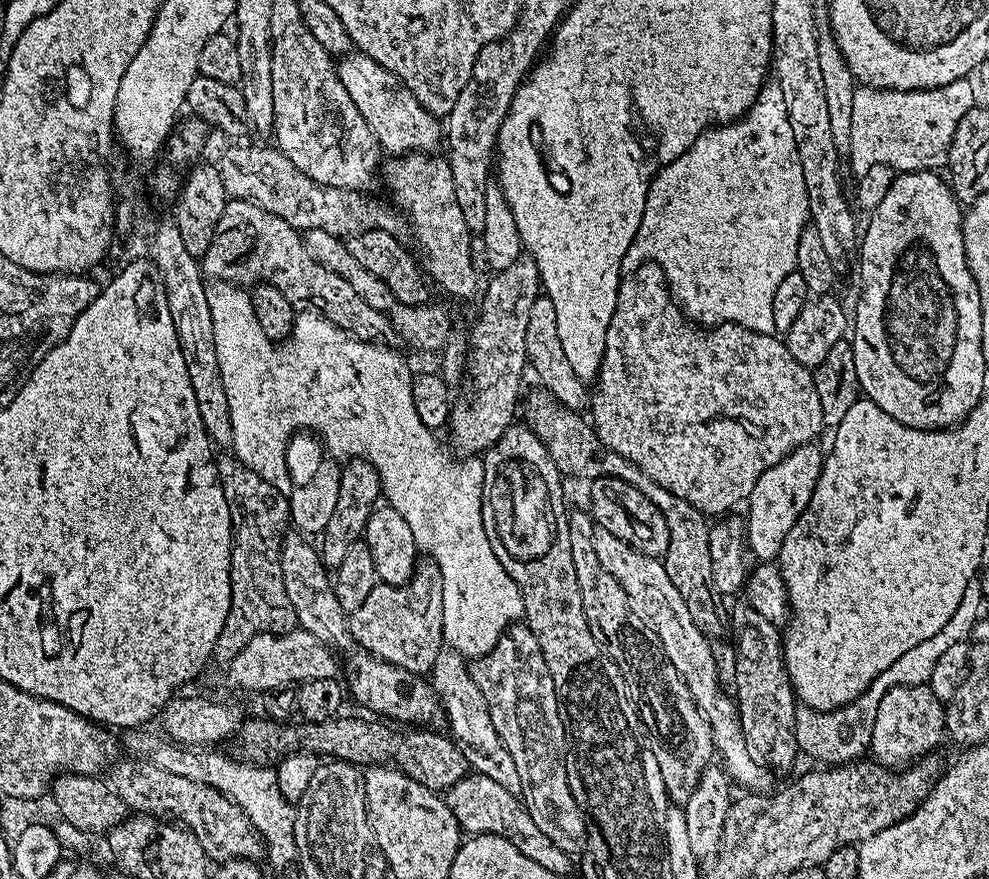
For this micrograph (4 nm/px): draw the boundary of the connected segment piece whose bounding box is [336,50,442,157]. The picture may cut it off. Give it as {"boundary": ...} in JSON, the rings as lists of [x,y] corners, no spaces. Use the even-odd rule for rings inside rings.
{"boundary":[[[359,50],[339,57],[336,64],[336,75],[342,86],[346,86],[346,94],[350,94],[354,106],[358,106],[358,114],[366,118],[366,126],[370,126],[373,138],[385,153],[393,157],[405,154],[432,154],[442,144],[442,124],[437,117],[426,111],[410,94],[410,90],[390,70],[386,70],[374,58],[365,56]]]}

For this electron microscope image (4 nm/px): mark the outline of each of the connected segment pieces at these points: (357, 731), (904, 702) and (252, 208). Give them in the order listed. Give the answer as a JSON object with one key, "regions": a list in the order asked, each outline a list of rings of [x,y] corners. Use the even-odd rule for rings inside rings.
{"regions":[[[[341,714],[335,720],[308,724],[307,751],[320,758],[335,758],[337,761],[348,761],[357,766],[391,765],[414,778],[414,782],[437,794],[447,793],[448,789],[454,786],[454,782],[469,775],[468,759],[451,735],[443,731],[440,733],[440,730],[429,730],[424,726],[415,730],[404,730],[408,732],[395,732],[394,729],[387,728],[392,726],[379,719],[368,719],[372,720],[359,720],[356,716]]],[[[899,684],[879,693],[880,701],[876,707],[876,717],[872,720],[872,742],[870,756],[881,768],[900,770],[921,758],[927,757],[931,748],[936,748],[946,736],[944,714],[946,704],[941,697],[932,691],[928,684]]],[[[229,199],[216,227],[216,236],[210,242],[210,250],[202,257],[202,272],[205,277],[237,286],[252,286],[257,282],[272,284],[292,305],[308,304],[304,306],[319,312],[355,340],[380,342],[385,339],[383,336],[393,335],[389,317],[372,310],[342,275],[316,261],[304,245],[303,235],[292,228],[290,222],[249,200]]]]}

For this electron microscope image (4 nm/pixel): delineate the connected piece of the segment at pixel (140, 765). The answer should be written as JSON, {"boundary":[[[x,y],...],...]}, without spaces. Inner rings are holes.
{"boundary":[[[133,758],[117,761],[109,771],[108,781],[113,790],[124,802],[129,811],[136,814],[174,819],[183,824],[198,838],[209,861],[226,860],[259,861],[265,855],[266,845],[257,834],[256,828],[248,820],[246,813],[211,787],[156,768],[150,762]],[[260,856],[260,857],[259,857]]]}

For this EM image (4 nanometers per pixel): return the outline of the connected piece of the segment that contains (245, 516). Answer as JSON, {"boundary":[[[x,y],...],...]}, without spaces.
{"boundary":[[[227,455],[216,456],[216,469],[224,483],[234,529],[230,614],[226,618],[226,626],[222,626],[222,634],[218,634],[214,653],[215,659],[221,662],[235,658],[252,636],[263,632],[279,634],[297,627],[294,608],[283,585],[278,551],[290,524],[289,497],[274,490],[274,486],[254,474],[254,470],[244,467],[235,455]]]}

